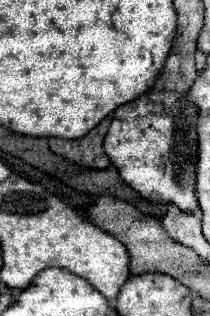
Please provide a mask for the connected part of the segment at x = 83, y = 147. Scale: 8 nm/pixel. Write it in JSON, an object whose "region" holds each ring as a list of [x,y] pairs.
{"region":[[[105,118],[99,126],[95,126],[87,136],[79,138],[79,140],[61,140],[61,138],[49,138],[49,148],[79,164],[79,166],[85,166],[85,168],[109,168],[109,158],[107,154],[103,152],[103,138],[109,130],[109,122],[111,118]]]}

